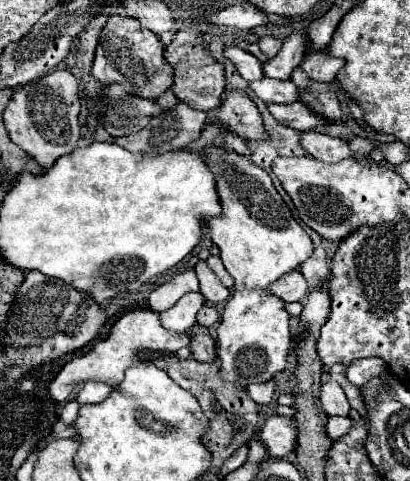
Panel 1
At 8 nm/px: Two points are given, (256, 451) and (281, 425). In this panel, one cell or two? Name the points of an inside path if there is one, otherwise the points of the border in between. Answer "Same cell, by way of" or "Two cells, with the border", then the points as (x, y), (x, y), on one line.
Two cells, with the border (256, 436), (265, 446), (267, 455)

